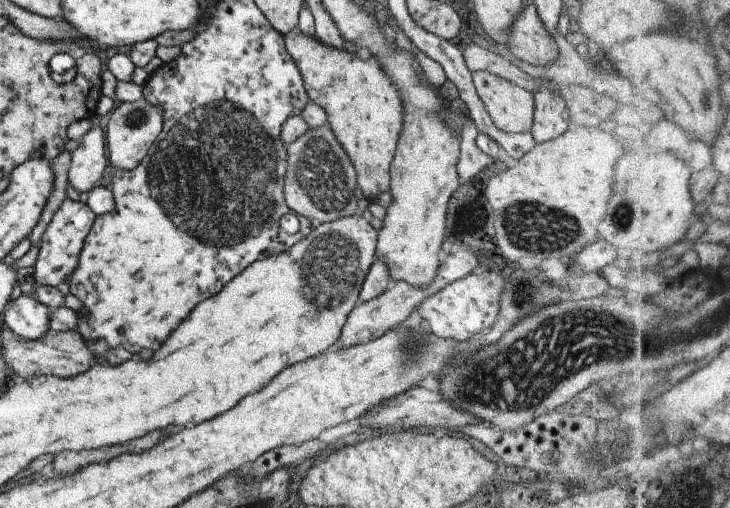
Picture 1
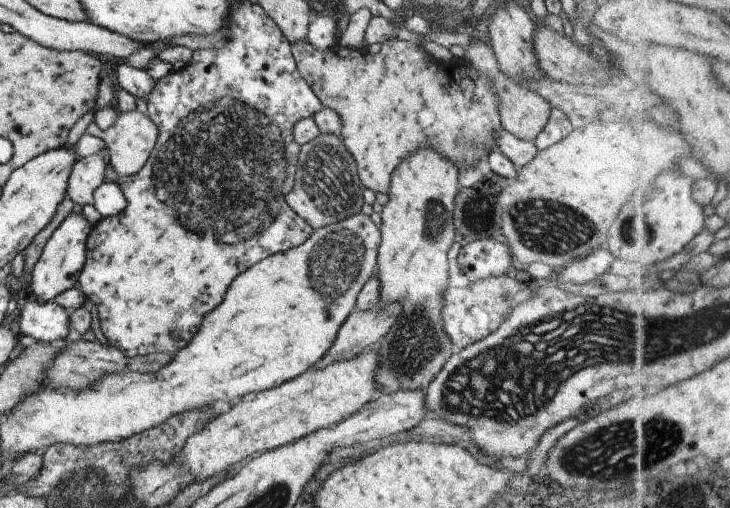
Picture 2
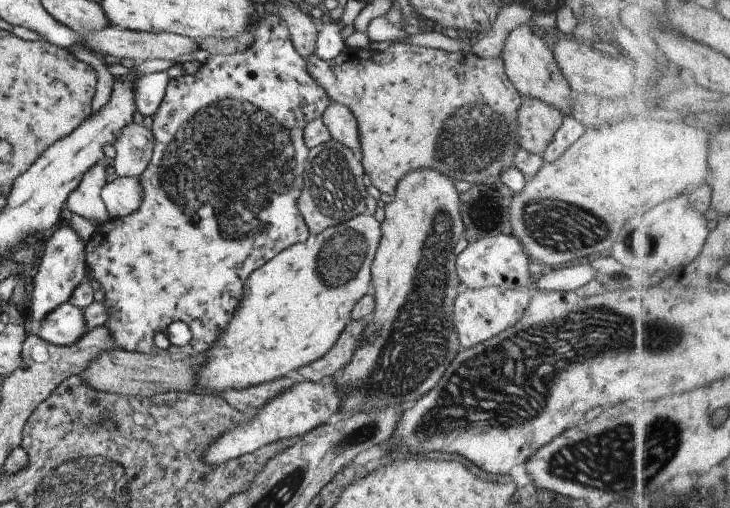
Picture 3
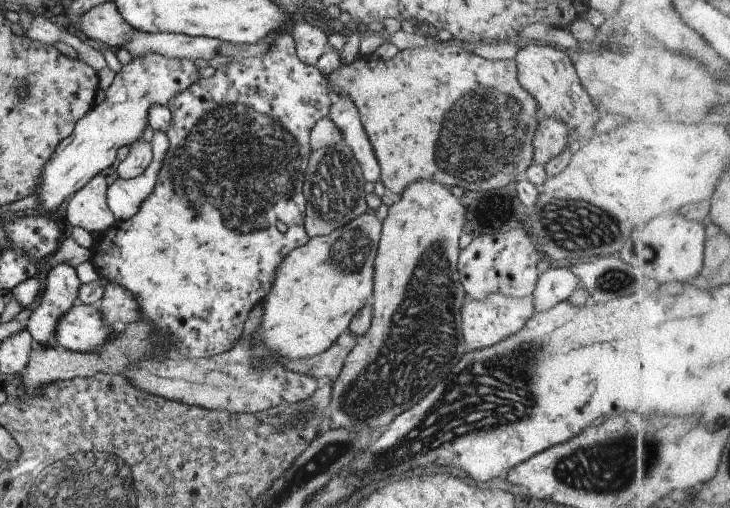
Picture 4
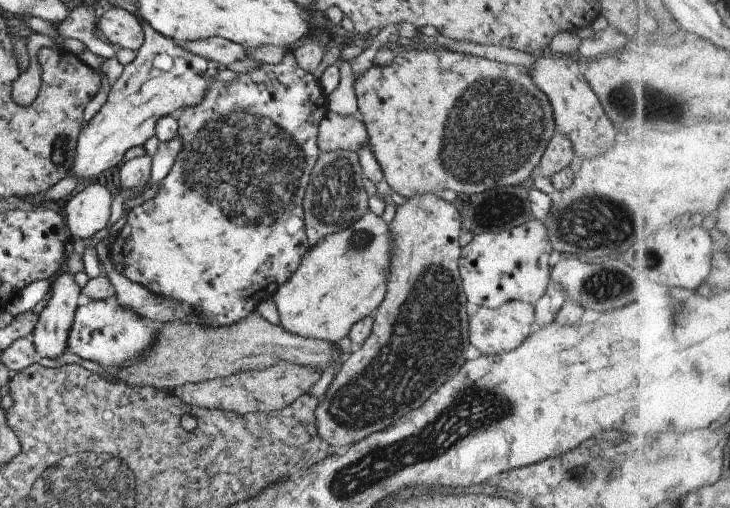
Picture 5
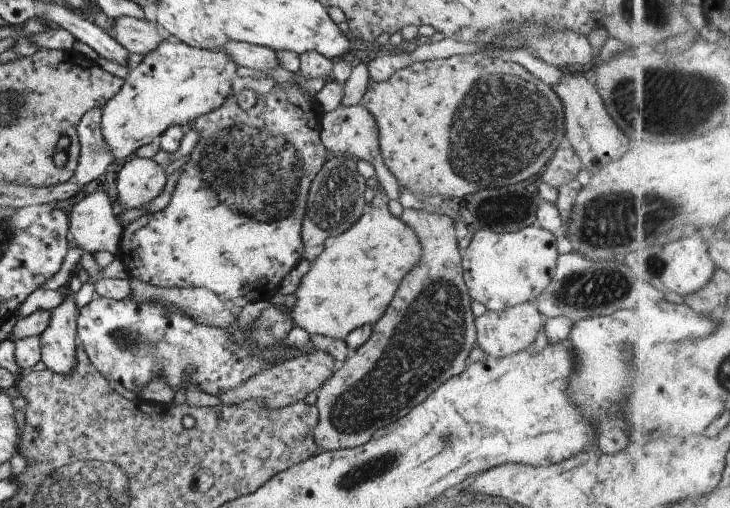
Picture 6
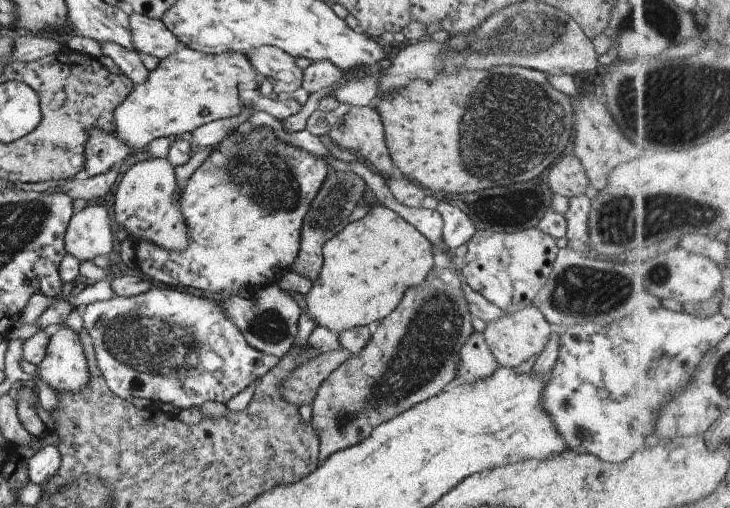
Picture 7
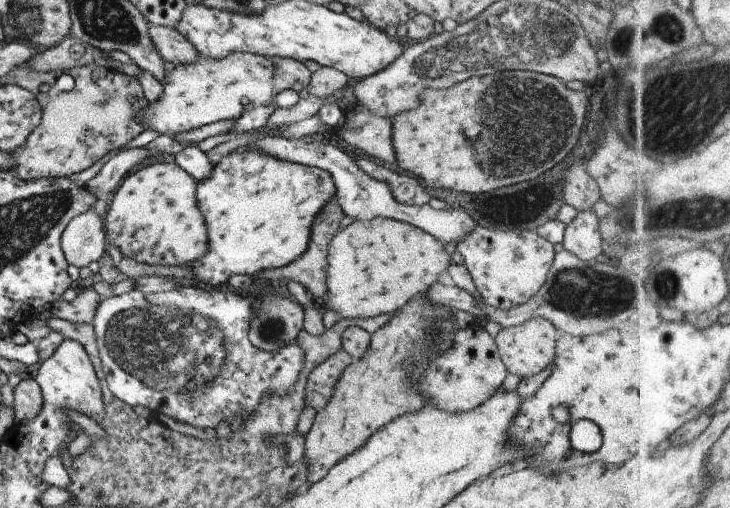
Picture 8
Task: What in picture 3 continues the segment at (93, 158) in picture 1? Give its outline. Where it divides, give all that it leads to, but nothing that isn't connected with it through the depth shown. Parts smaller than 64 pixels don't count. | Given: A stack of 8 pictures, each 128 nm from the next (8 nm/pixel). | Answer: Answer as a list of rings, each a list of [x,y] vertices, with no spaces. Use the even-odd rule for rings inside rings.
[[[98,163],[84,174],[82,182],[70,193],[66,202],[70,212],[88,219],[92,224],[104,224],[110,220],[107,208],[101,197],[106,182],[105,164]]]

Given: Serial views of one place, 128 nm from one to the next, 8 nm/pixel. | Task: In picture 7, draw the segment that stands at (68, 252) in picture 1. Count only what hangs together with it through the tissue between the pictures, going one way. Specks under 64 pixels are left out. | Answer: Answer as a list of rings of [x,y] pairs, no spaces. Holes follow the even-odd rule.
[[[57,326],[50,334],[47,355],[37,368],[40,378],[58,393],[82,391],[90,382],[89,364],[78,330]]]

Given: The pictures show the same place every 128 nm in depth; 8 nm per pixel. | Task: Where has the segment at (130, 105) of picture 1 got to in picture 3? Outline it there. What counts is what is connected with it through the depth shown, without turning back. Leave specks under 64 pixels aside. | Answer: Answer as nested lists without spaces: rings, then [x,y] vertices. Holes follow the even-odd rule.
[[[134,122],[123,128],[113,144],[116,157],[111,160],[119,177],[139,177],[149,165],[155,138],[144,125]]]

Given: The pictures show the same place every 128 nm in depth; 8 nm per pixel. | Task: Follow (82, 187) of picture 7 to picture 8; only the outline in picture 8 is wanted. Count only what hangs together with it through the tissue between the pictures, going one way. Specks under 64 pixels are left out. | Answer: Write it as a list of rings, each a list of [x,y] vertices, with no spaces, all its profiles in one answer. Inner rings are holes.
[[[148,147],[119,150],[102,166],[94,178],[85,182],[84,187],[93,192],[97,199],[106,199],[112,190],[116,190],[121,185],[124,176],[128,176],[153,153],[154,151],[149,150]]]

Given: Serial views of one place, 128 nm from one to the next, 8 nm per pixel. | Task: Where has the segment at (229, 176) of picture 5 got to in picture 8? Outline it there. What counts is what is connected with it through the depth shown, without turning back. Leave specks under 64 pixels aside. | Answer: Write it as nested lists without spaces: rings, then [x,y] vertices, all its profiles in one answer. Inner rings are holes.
[[[238,149],[212,169],[206,180],[197,183],[196,198],[207,226],[209,251],[202,259],[187,265],[198,269],[200,278],[190,279],[198,286],[202,281],[210,286],[225,286],[234,274],[256,274],[268,268],[280,268],[302,256],[311,242],[315,218],[336,197],[335,181],[329,172],[318,167],[281,161],[260,151]]]

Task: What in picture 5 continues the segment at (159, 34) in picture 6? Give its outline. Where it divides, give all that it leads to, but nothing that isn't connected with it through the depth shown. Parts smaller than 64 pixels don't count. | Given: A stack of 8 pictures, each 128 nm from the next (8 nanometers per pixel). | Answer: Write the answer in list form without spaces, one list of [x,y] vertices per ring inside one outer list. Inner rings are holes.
[[[102,6],[97,17],[97,32],[103,40],[120,48],[136,52],[145,42],[140,20],[118,7]]]

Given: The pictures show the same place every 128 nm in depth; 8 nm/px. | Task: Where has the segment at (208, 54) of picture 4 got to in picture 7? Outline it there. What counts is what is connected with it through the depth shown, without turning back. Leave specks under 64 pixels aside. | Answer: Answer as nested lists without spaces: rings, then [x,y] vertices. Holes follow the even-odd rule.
[[[264,45],[244,54],[259,74],[273,82],[292,82],[294,88],[303,83],[303,70],[296,64],[294,57],[281,48]]]

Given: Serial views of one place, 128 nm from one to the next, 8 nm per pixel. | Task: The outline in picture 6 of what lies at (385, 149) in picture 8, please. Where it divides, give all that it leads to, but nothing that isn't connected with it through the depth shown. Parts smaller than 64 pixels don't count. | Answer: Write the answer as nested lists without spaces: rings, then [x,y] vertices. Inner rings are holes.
[[[344,104],[338,106],[336,110],[324,114],[321,120],[320,140],[326,149],[336,154],[352,154],[354,158],[366,160],[374,165],[375,177],[381,184],[381,188],[386,190],[390,199],[398,200],[401,189],[399,180],[392,174],[381,155],[379,147],[379,130],[375,118],[364,104],[346,107]]]

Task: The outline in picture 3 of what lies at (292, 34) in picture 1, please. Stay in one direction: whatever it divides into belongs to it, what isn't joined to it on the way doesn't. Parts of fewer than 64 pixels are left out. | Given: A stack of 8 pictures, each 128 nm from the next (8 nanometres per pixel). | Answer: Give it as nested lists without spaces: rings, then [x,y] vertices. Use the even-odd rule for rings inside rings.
[[[394,42],[385,51],[373,51],[370,48],[355,49],[354,47],[345,46],[344,50],[335,59],[329,60],[328,62],[324,62],[315,54],[310,55],[306,60],[309,73],[327,92],[331,102],[344,104],[356,117],[361,144],[361,163],[363,164],[365,174],[371,178],[372,184],[381,193],[384,192],[388,196],[393,195],[400,180],[409,172],[418,169],[434,169],[454,182],[468,181],[472,182],[472,184],[490,184],[492,186],[506,169],[514,167],[515,154],[521,148],[517,113],[523,103],[523,98],[508,78],[501,56],[482,58],[474,53],[452,52],[431,49],[430,47],[419,47],[418,45],[412,45],[406,42]]]

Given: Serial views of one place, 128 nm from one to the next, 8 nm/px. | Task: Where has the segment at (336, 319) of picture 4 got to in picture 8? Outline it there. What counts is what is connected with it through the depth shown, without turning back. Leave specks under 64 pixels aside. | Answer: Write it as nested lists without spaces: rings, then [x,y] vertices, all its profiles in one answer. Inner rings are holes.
[[[376,217],[369,221],[355,220],[332,238],[329,244],[327,268],[328,294],[323,304],[325,310],[332,309],[340,318],[373,317],[395,313],[410,300],[424,293],[450,268],[451,254],[443,242],[410,223]]]

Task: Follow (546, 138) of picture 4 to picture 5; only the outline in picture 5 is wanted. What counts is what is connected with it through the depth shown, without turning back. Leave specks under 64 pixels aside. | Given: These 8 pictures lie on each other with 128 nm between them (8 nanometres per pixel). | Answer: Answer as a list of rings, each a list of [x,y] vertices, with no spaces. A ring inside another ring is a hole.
[[[556,131],[541,156],[539,167],[542,175],[552,178],[557,172],[568,168],[574,155],[571,140],[564,133]]]

